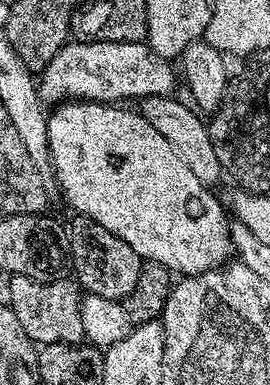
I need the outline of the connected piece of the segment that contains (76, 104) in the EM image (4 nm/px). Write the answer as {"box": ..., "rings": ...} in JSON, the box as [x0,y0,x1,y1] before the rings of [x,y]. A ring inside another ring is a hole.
{"box":[48,100,235,275],"rings":[[[70,100],[48,115],[50,160],[55,182],[61,185],[66,200],[77,209],[74,211],[78,215],[103,224],[107,232],[131,244],[142,260],[157,262],[174,275],[202,274],[226,265],[235,254],[226,207],[225,210],[221,207],[213,190],[191,172],[162,133],[157,132],[136,109],[125,108],[121,104]]]}

